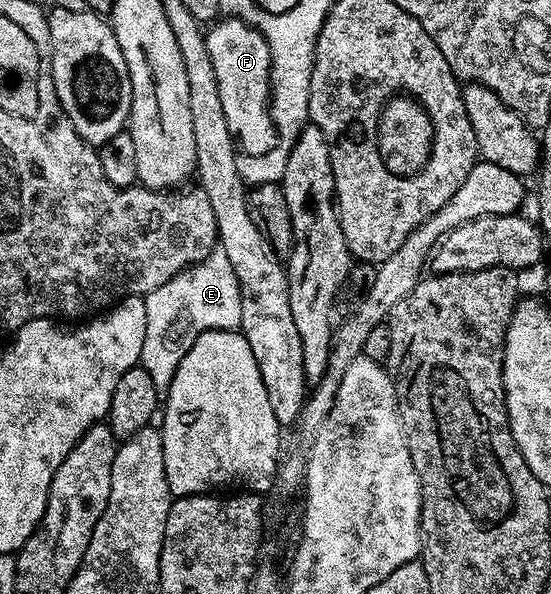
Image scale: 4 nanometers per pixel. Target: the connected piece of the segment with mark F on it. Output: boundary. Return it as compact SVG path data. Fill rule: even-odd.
M224 18L211 28L206 32L207 46L217 73L218 91L229 129L246 156L267 154L279 143L270 112L271 52L268 41L239 18Z

